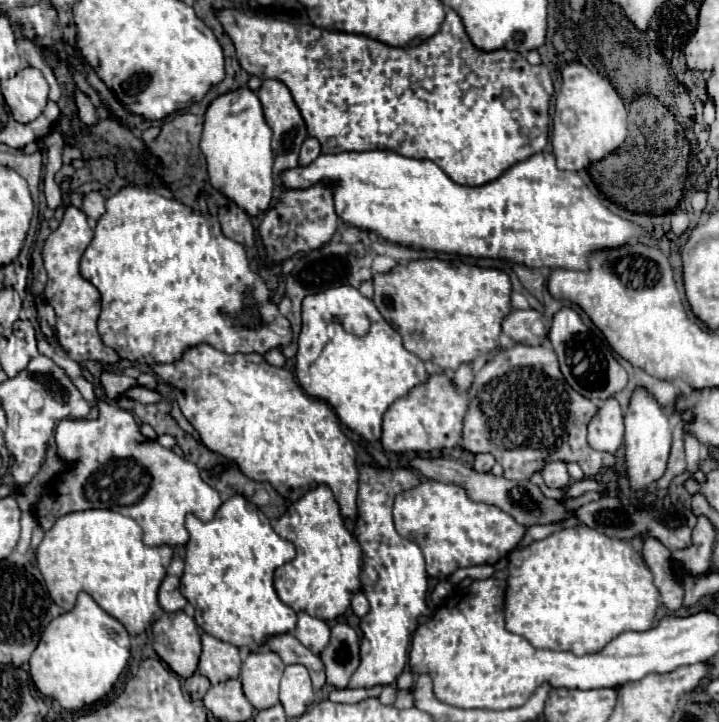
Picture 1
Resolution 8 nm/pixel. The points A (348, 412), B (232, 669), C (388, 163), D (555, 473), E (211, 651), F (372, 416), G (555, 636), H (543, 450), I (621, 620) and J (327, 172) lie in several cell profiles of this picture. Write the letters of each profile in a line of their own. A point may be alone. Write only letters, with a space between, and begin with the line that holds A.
A F
B E
C J
D
G I
H

